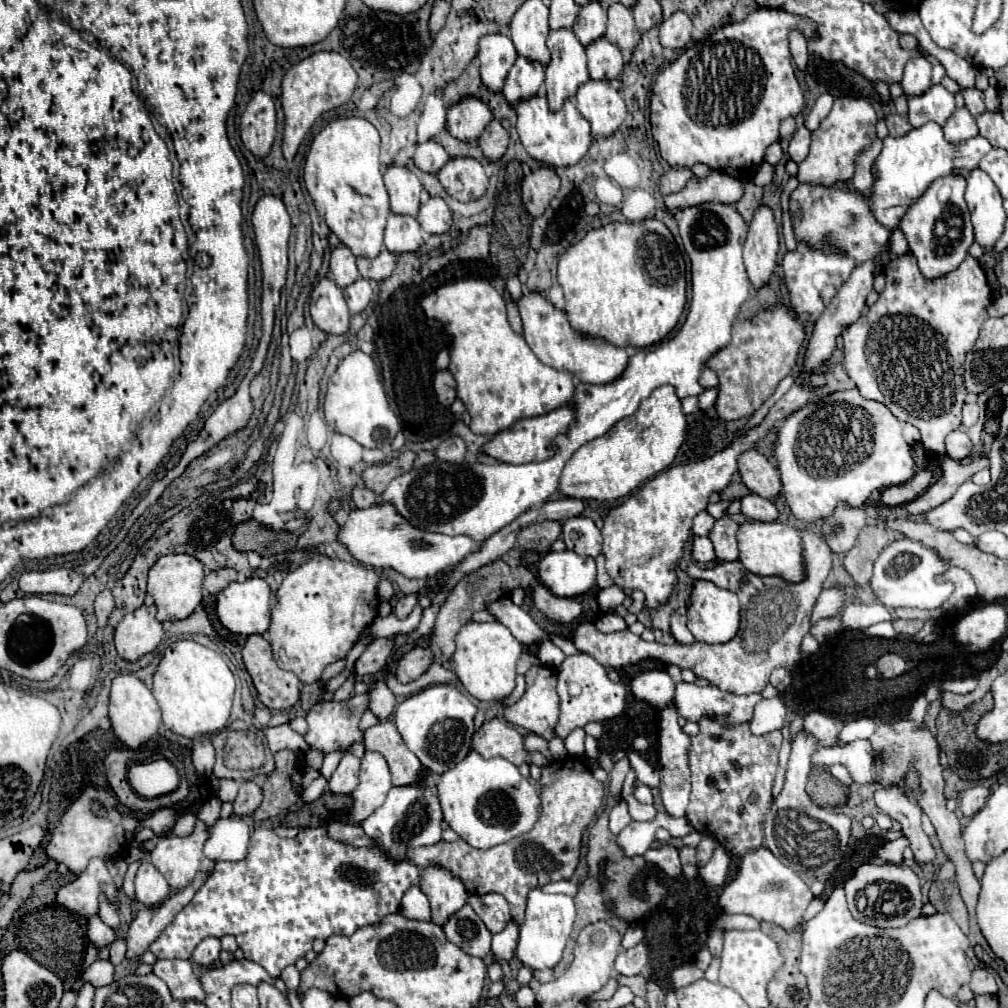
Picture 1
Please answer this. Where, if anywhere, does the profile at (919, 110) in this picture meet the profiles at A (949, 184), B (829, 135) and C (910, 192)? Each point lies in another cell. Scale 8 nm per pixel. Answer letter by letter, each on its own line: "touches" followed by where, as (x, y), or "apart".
A: apart
B: apart
C: touches (927, 122)

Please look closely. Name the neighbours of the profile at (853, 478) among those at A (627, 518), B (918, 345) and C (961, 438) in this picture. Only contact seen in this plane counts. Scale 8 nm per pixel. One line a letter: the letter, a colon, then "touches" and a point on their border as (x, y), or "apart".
A: touches (798, 409)
B: touches (879, 403)
C: apart

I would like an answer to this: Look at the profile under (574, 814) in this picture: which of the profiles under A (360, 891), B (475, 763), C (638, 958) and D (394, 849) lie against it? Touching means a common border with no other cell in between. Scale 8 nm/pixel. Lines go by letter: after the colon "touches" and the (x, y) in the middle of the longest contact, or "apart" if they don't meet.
A: touches (414, 863)
B: touches (514, 837)
C: apart
D: touches (420, 846)

